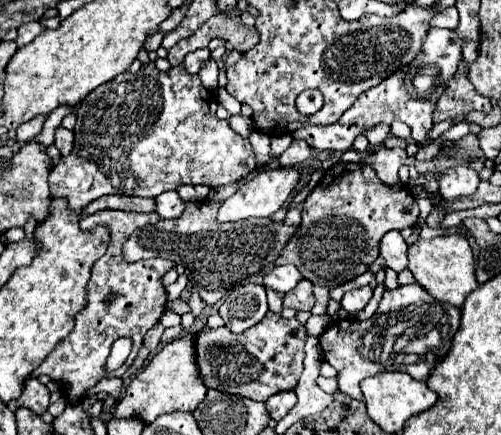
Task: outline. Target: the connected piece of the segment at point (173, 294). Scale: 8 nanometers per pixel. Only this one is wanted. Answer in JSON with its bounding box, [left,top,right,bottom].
[166,274,189,300]

